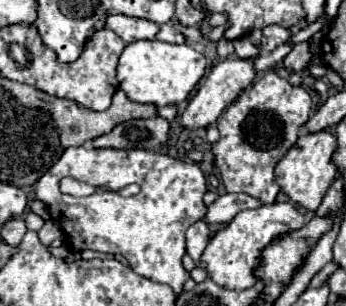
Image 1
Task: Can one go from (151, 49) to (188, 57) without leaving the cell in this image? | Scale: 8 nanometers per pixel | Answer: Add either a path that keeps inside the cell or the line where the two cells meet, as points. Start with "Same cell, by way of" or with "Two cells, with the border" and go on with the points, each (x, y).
Same cell, by way of (181, 63)

